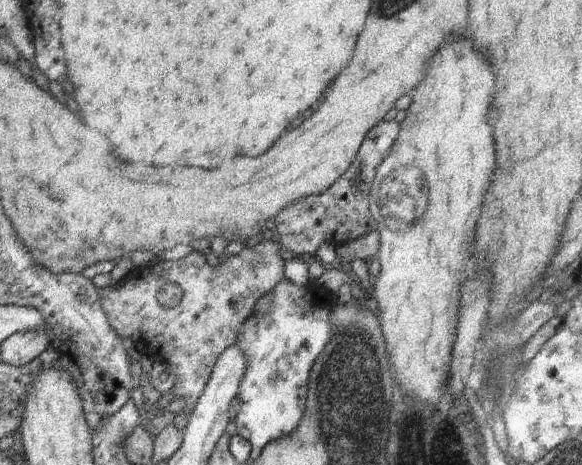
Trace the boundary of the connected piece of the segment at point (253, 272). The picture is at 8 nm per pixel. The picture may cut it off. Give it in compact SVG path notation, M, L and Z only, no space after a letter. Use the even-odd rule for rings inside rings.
M264 240L252 247L244 246L239 253L230 255L225 261L221 258L215 266L206 261L205 255L193 250L177 261L164 261L162 258L158 264L136 270L124 280L122 286L98 289L98 296L110 326L136 353L168 364L168 370L172 370L172 394L184 400L186 406L181 412L190 414L204 392L218 356L236 342L238 329L253 314L258 298L271 292L284 279L284 262L281 246L274 240ZM166 284L176 284L182 288L182 299L174 308L166 308L158 301L158 292Z

